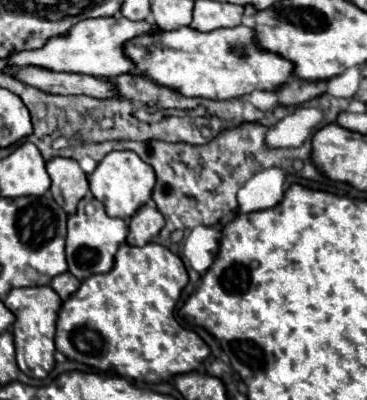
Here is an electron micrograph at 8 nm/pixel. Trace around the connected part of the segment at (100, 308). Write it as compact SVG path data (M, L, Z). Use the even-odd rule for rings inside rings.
M149 242L141 248L121 244L115 254L113 268L107 274L93 274L83 280L79 290L63 302L57 316L57 350L67 358L101 372L115 372L123 378L151 384L169 380L177 374L193 372L209 356L209 346L193 330L181 328L173 316L175 304L187 282L189 278L181 258L175 256L169 248L155 242Z

